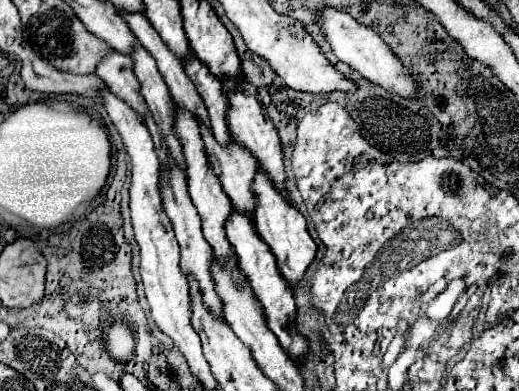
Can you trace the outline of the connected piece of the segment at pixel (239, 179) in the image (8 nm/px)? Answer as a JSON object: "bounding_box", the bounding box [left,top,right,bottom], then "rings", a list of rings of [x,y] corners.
{"bounding_box":[199,119,257,215],"rings":[[[199,119],[201,137],[205,141],[205,151],[211,161],[213,171],[219,175],[219,181],[223,185],[223,191],[229,195],[231,203],[239,207],[239,211],[245,211],[253,215],[255,209],[255,195],[251,195],[251,179],[257,171],[257,159],[241,147],[233,137],[227,143],[227,147],[219,145],[207,125],[203,125]]]}

